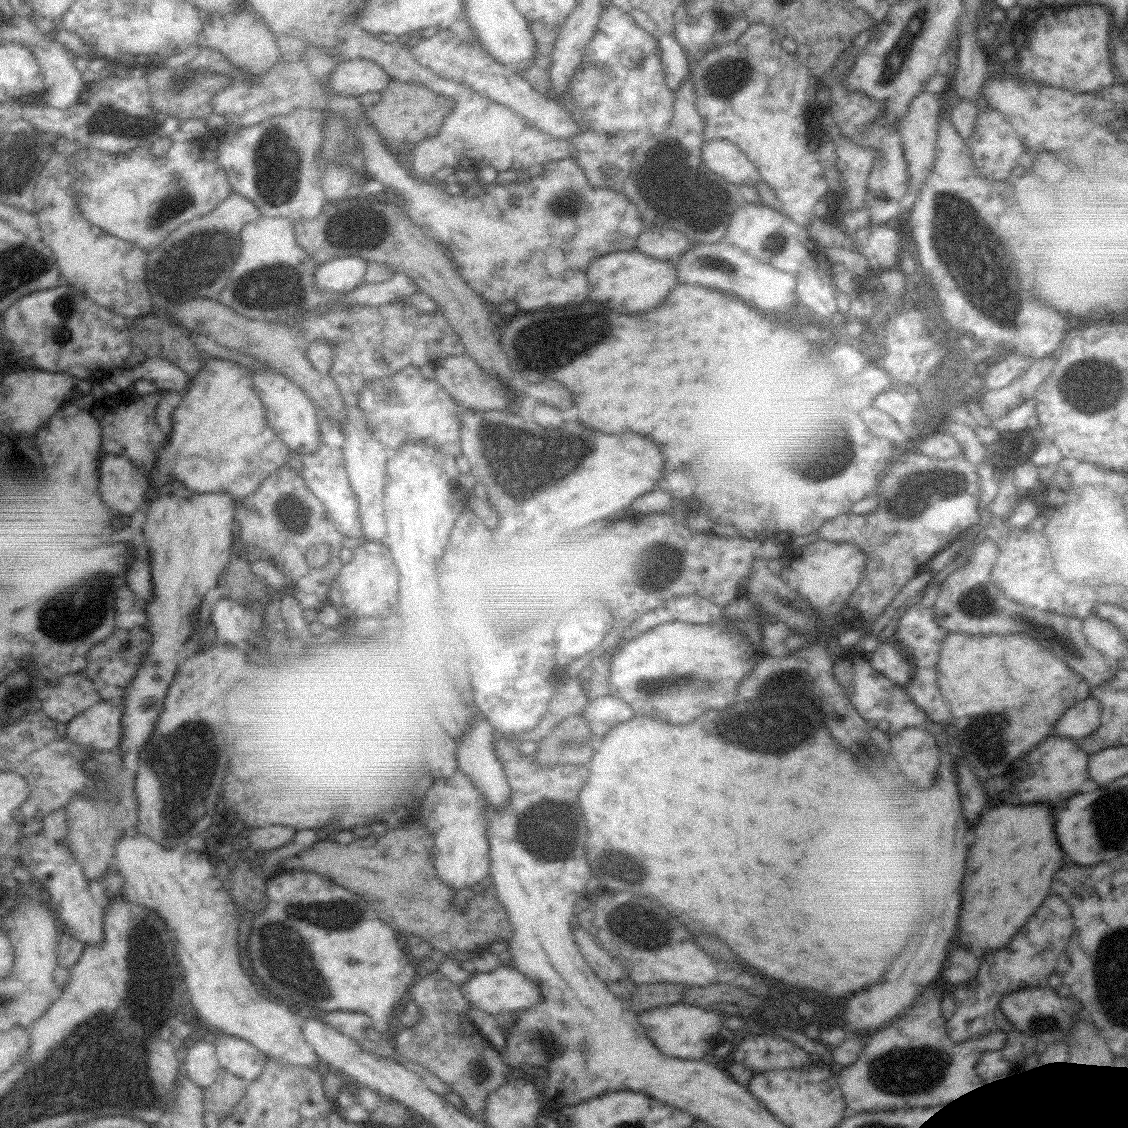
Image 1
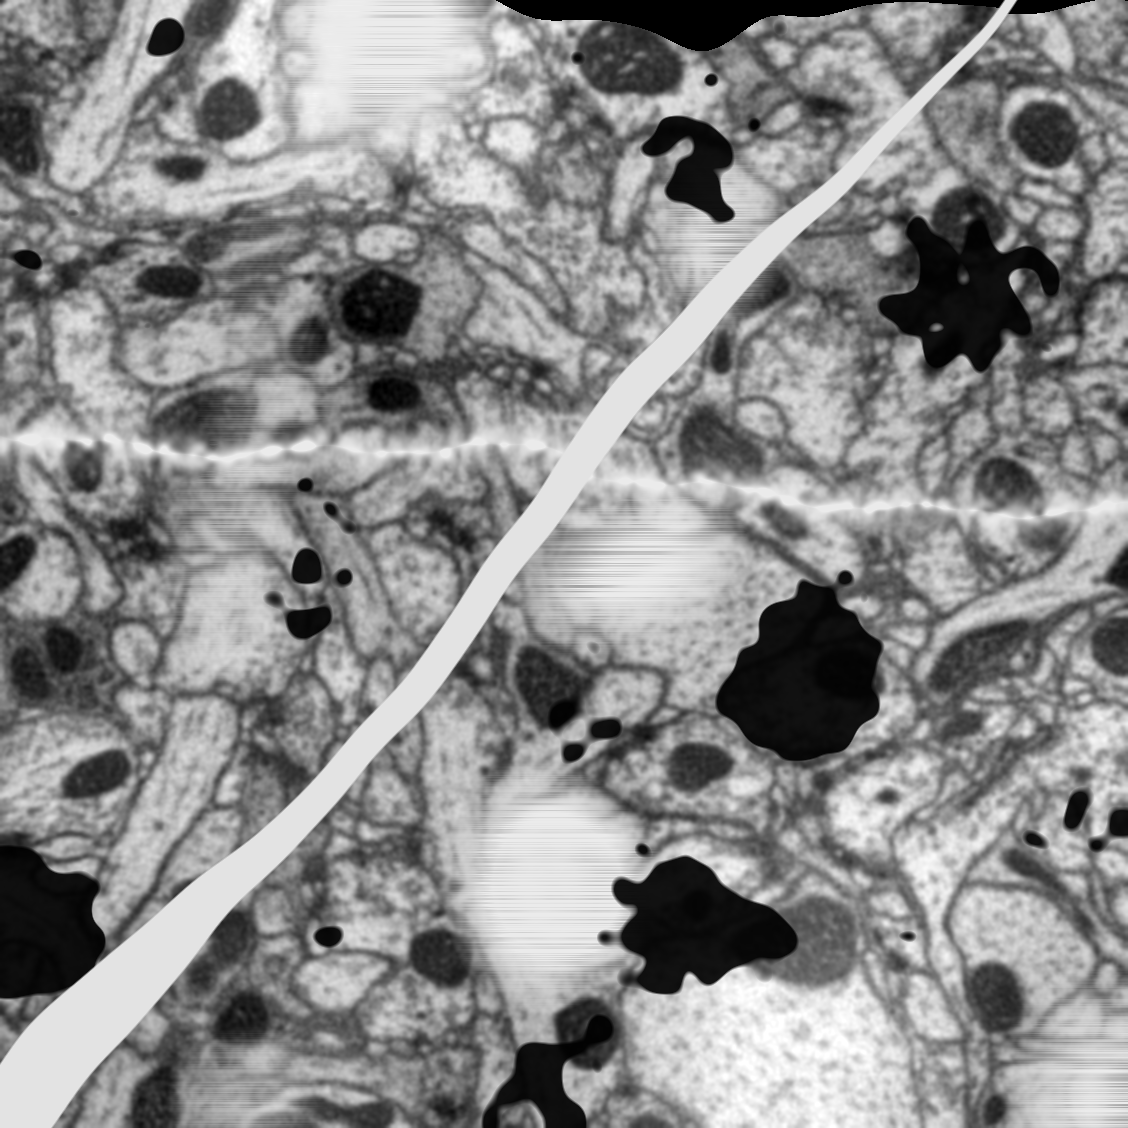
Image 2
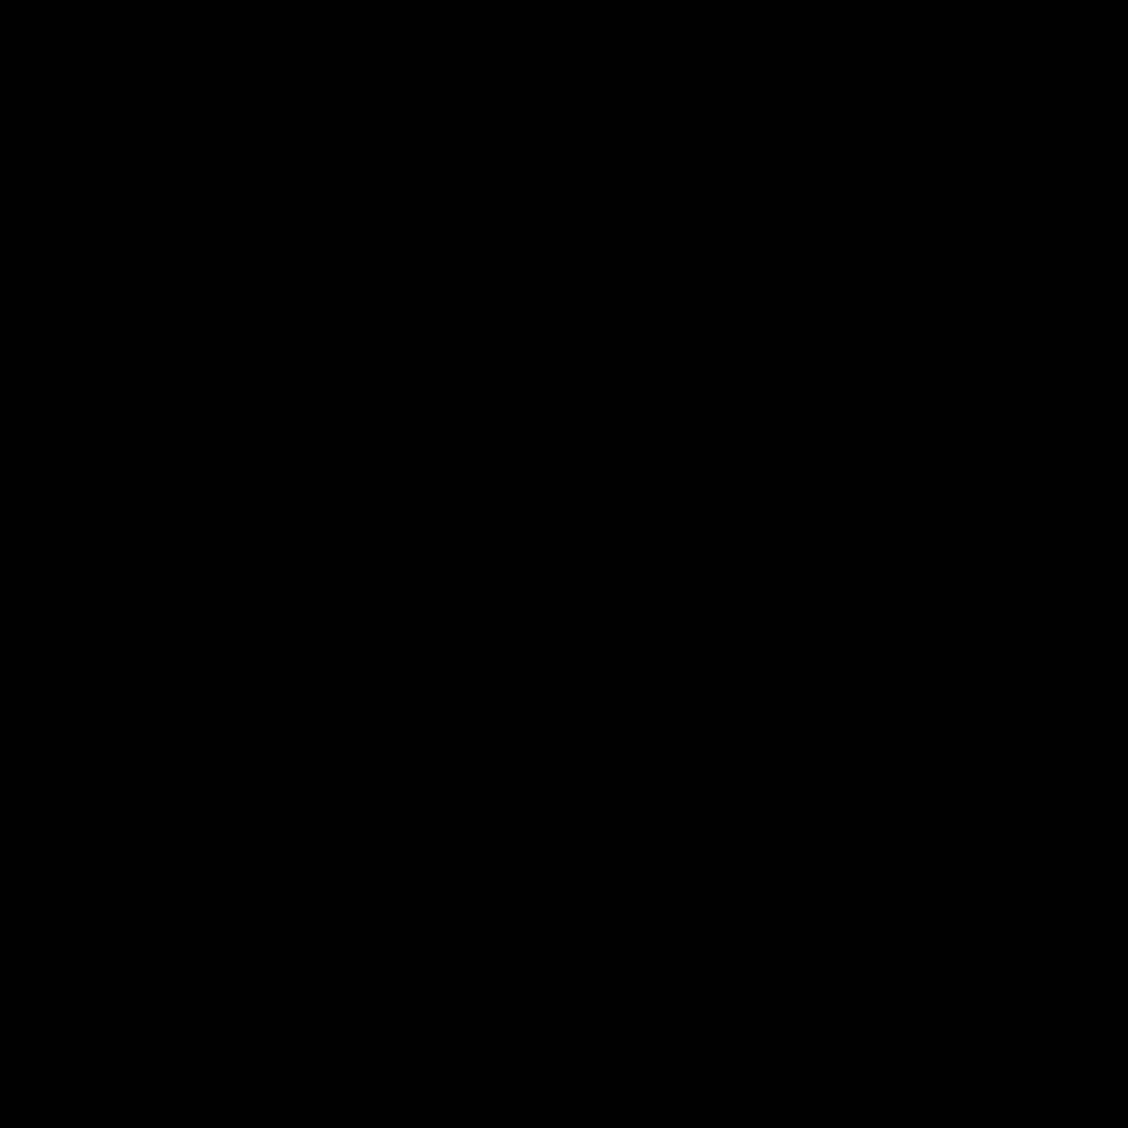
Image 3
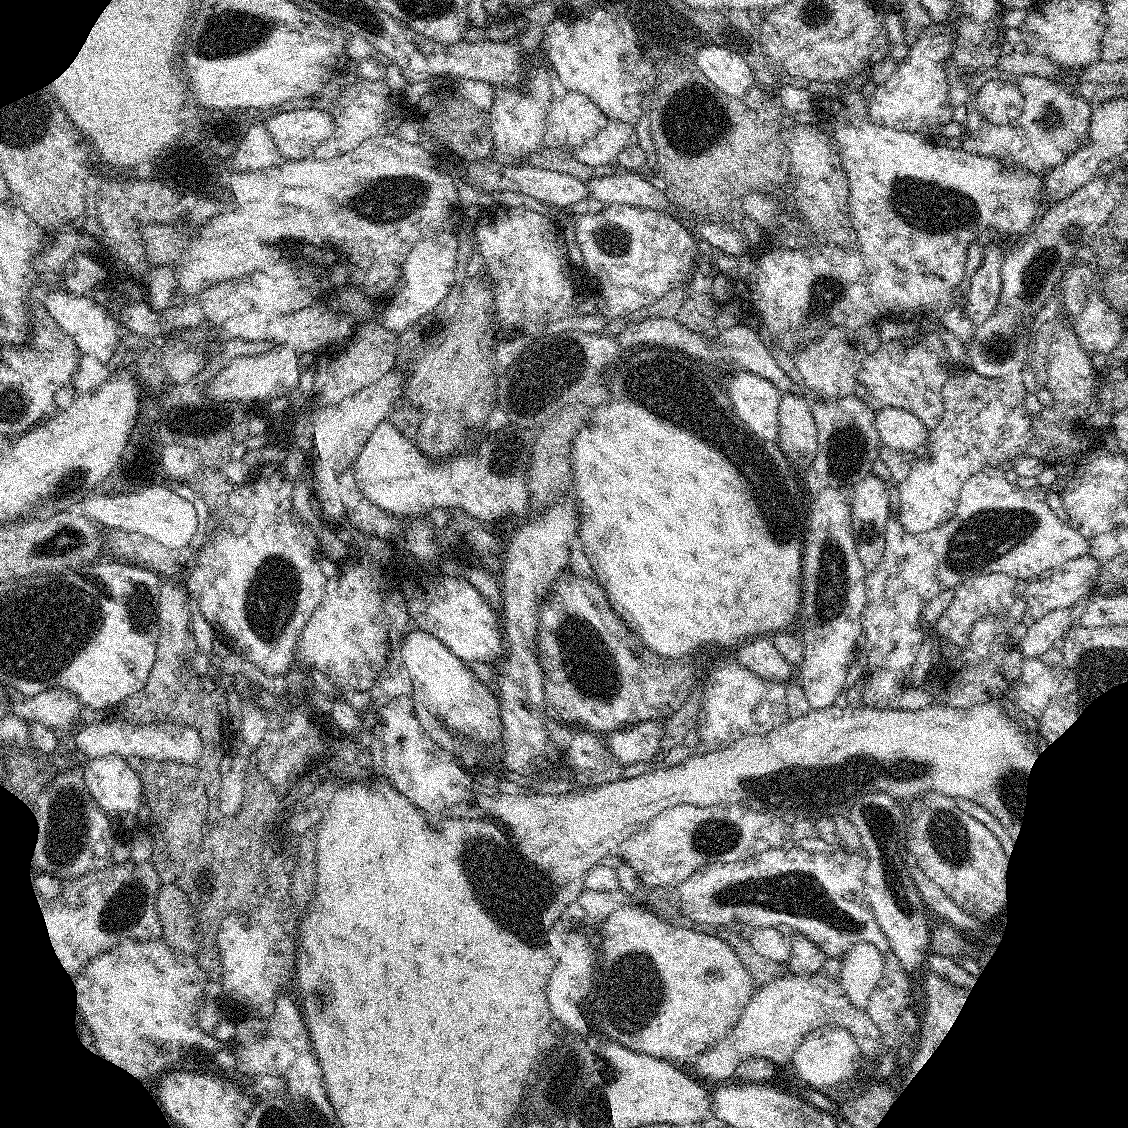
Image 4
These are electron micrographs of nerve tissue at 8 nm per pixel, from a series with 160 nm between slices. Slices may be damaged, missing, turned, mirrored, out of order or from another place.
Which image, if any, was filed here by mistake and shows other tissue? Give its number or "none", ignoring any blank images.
none

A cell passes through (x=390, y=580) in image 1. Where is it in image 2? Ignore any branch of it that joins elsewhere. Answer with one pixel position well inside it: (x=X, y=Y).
(x=390, y=799)

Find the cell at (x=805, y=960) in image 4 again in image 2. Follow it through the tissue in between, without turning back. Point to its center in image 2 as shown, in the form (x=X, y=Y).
(x=1113, y=865)

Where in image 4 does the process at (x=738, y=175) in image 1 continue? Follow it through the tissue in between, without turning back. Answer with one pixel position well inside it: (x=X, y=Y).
(x=902, y=432)

